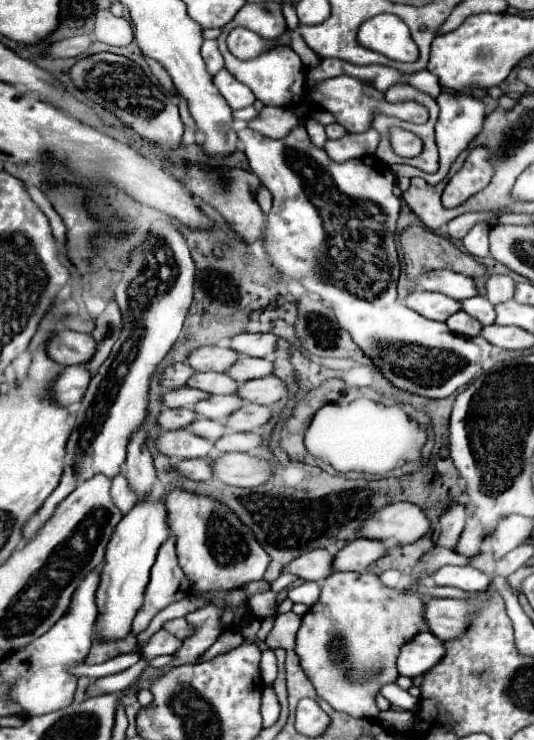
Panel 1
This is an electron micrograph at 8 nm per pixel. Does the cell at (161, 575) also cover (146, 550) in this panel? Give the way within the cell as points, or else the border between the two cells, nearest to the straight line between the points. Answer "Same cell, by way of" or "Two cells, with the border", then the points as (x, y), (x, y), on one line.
Two cells, with the border (131, 633), (132, 622), (138, 610), (140, 610), (140, 606), (144, 603), (145, 591), (147, 590), (152, 566), (155, 564), (162, 544), (171, 535)

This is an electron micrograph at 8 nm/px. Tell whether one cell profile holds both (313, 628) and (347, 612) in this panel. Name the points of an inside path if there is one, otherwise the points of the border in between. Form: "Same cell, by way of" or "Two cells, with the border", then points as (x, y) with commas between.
Same cell, by way of (334, 626)

